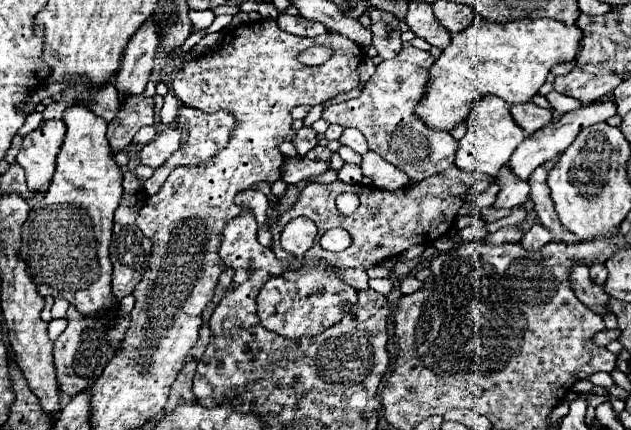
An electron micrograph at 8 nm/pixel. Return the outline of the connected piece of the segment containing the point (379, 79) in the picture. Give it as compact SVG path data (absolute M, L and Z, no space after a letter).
M404 47L400 55L390 61L382 61L376 67L376 73L364 85L360 97L326 107L322 117L330 123L362 131L362 135L368 139L370 149L388 163L400 167L412 181L422 181L436 173L442 173L444 169L452 167L458 141L446 131L426 127L414 115L414 105L426 93L432 63L434 57L428 51Z

